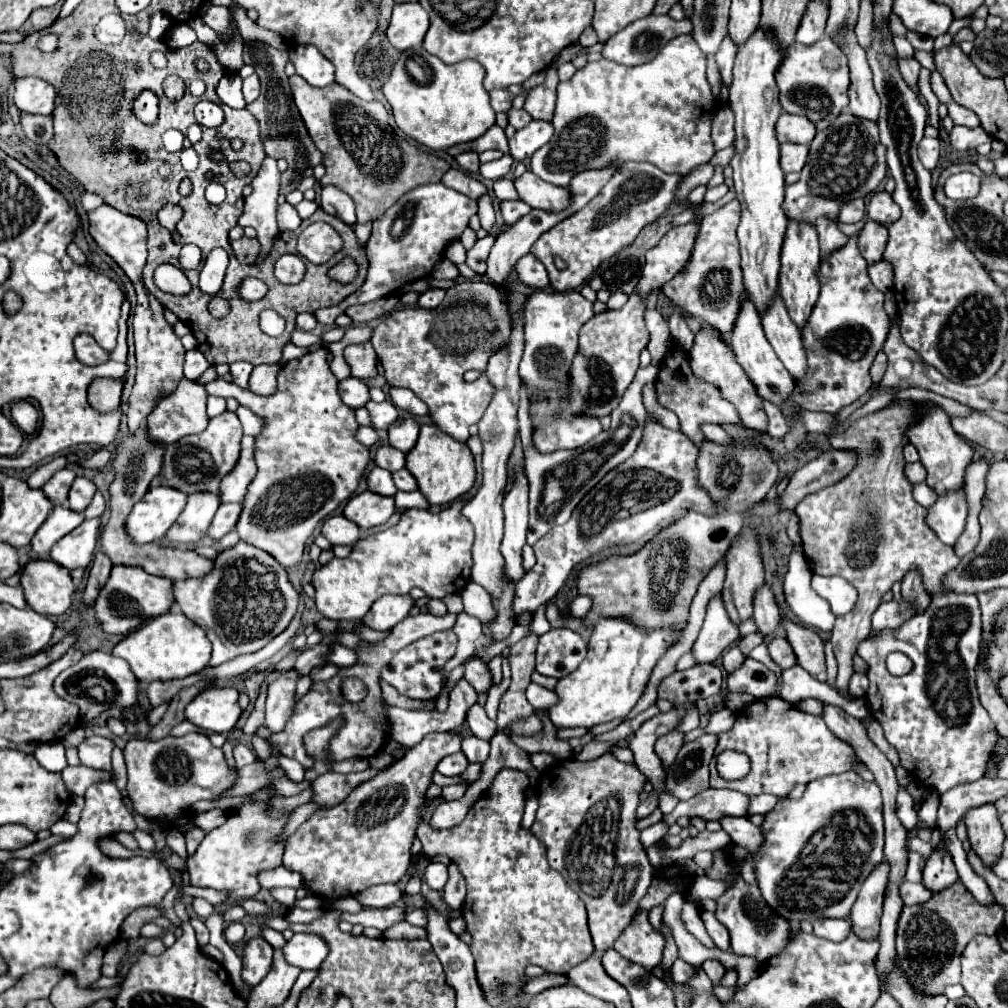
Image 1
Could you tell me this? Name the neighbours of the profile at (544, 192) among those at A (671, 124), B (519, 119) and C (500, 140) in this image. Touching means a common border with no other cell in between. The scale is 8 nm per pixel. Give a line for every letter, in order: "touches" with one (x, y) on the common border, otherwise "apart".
A: touches (546, 180)
B: apart
C: apart

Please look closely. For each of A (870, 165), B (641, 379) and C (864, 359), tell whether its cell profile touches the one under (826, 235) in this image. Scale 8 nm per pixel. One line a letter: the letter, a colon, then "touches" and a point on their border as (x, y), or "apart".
A: touches (826, 217)
B: apart
C: touches (835, 250)

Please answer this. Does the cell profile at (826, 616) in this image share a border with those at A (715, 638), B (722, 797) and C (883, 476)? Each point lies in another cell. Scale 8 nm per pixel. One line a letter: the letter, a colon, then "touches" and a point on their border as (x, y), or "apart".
A: apart
B: apart
C: touches (805, 559)

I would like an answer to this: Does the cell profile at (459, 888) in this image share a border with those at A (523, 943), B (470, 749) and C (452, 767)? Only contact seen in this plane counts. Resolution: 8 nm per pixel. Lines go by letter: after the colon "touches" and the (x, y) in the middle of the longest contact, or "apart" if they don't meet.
A: touches (464, 879)
B: apart
C: apart

